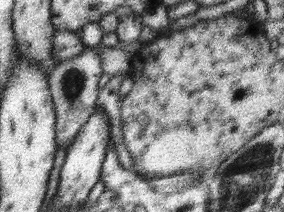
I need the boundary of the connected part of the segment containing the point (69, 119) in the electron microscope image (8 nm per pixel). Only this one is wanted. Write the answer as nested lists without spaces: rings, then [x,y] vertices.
[[[96,47],[84,48],[78,56],[57,63],[56,67],[50,71],[48,84],[56,114],[56,146],[58,148],[67,150],[72,140],[76,138],[76,134],[80,132],[80,128],[92,116],[94,108],[98,107],[96,105],[100,91],[98,81],[102,74],[102,60]]]

